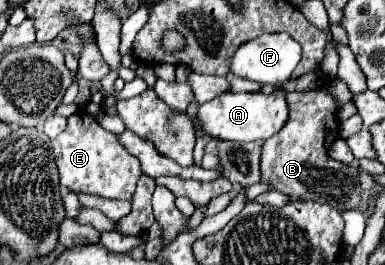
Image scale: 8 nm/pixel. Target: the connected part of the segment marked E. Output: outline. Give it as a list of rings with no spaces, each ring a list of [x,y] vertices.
[[[85,111],[67,117],[67,129],[53,141],[53,155],[61,185],[67,189],[95,193],[107,199],[133,199],[137,181],[141,177],[139,161],[119,143],[119,135],[105,131],[97,119]]]

